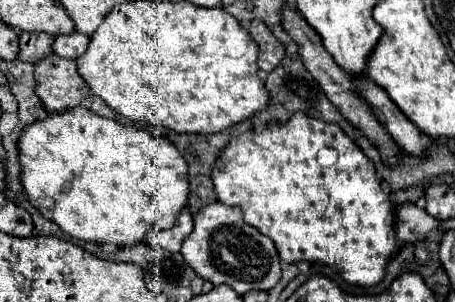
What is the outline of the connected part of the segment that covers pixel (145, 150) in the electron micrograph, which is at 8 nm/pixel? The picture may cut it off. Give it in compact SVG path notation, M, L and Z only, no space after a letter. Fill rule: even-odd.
M85 108L51 114L45 120L27 126L19 140L19 152L23 166L21 182L29 194L29 202L77 240L97 244L111 242L121 248L141 244L149 230L173 228L175 218L189 198L187 162L167 138L153 136L131 124L101 118Z

